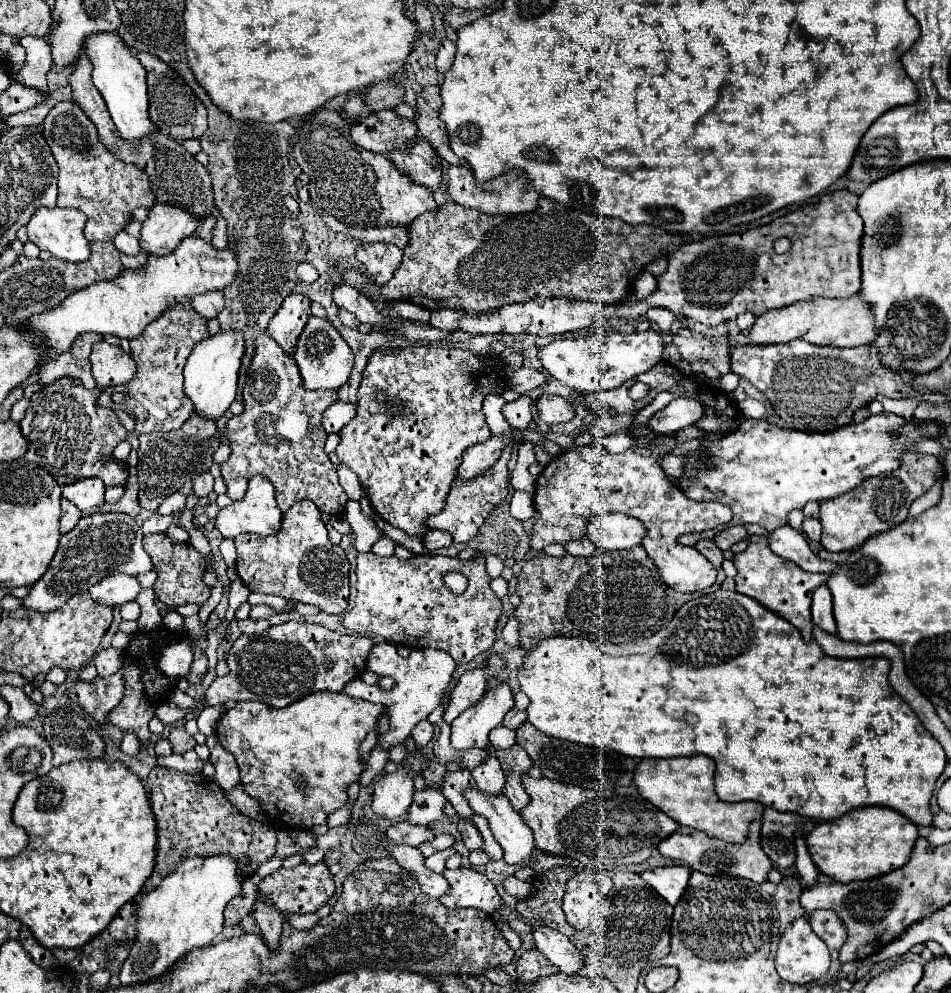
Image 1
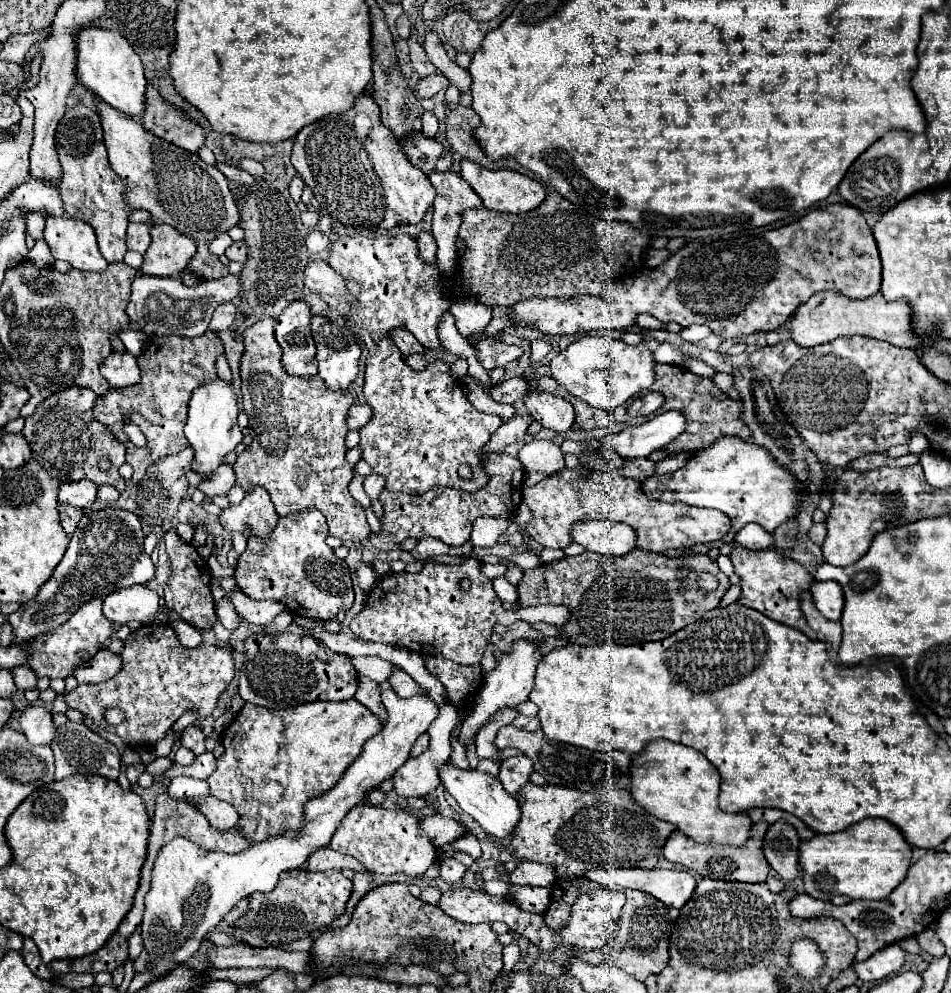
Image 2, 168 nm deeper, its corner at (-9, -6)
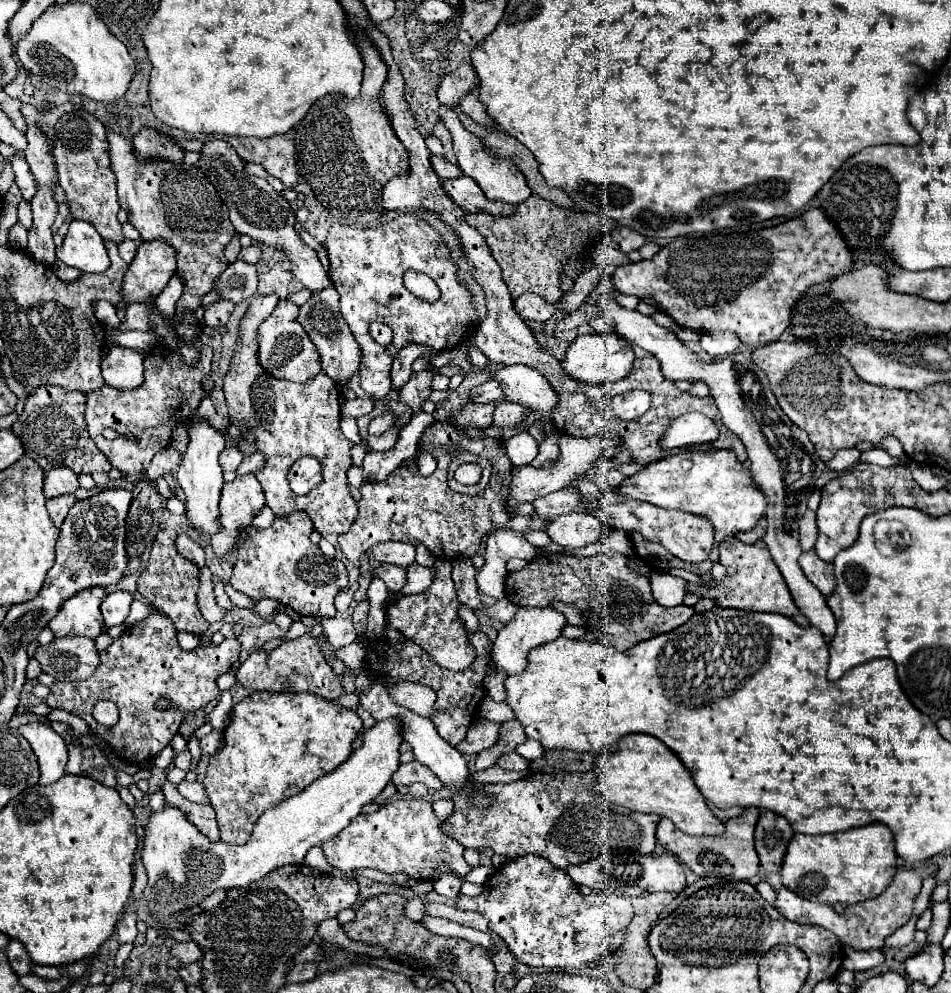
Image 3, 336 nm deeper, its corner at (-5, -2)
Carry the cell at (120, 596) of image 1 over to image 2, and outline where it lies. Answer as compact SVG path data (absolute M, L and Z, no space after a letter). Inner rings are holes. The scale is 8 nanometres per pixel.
M131 586L109 594L103 600L103 614L113 624L129 624L131 620L149 624L157 618L159 596L147 586Z

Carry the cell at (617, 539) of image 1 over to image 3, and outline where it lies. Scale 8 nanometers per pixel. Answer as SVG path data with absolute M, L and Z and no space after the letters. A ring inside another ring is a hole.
M571 512L565 516L557 516L557 520L549 522L545 532L551 536L553 542L565 548L581 548L599 542L607 530L595 516Z

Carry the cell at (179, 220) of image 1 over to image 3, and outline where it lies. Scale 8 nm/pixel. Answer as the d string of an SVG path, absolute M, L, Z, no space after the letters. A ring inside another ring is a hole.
M151 240L151 242L141 242L135 260L129 264L129 270L125 274L125 284L123 284L123 302L137 302L137 300L147 300L151 296L161 294L161 290L167 286L169 278L177 272L177 250L167 244L165 240Z

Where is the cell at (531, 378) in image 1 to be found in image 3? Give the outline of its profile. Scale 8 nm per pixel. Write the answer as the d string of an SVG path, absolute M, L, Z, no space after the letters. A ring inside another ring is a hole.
M489 380L481 386L475 386L471 390L471 400L475 400L475 402L499 402L499 400L503 400L501 384L495 380Z

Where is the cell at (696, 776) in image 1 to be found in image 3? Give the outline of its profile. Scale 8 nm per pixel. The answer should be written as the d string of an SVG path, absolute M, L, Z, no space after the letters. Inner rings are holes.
M629 734L619 740L617 750L611 756L601 756L595 766L597 792L605 802L625 806L643 814L659 814L669 818L681 832L689 836L721 836L725 834L725 822L719 820L707 806L701 790L695 786L693 776L683 768L679 756L673 756L661 740L649 734Z

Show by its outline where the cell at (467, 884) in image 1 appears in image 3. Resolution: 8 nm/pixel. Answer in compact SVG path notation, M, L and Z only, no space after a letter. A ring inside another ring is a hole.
M521 856L509 860L501 868L497 868L487 882L489 884L483 886L483 894L473 898L459 896L455 906L461 910L475 910L481 916L485 916L489 920L491 932L499 934L507 942L509 950L529 966L539 966L539 968L561 966L579 970L589 962L599 962L605 954L611 954L623 944L625 928L633 918L633 906L627 896L603 894L603 892L591 892L587 896L579 894L569 874L561 872L559 868L553 868L553 864L541 860L541 856Z

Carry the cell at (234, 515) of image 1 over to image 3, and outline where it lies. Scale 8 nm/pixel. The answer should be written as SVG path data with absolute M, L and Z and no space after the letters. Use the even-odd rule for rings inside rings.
M245 474L239 480L235 478L233 482L223 484L219 502L219 524L222 530L211 538L211 546L218 560L233 546L235 530L239 526L251 524L251 520L263 510L263 506L265 496L255 474Z

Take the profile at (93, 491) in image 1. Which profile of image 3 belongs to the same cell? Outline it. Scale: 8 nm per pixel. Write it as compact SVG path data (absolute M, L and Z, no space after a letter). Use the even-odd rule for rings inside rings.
M53 468L45 476L43 492L47 498L73 494L79 488L79 476L69 468Z

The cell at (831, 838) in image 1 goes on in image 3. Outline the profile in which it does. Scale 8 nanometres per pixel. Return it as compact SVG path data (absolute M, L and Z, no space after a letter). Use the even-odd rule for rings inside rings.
M865 824L837 834L795 834L781 868L783 886L813 902L857 904L877 898L897 872L895 840L885 824Z

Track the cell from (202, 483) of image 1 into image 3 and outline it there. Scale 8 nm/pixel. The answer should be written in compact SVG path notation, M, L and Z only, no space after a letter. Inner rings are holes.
M227 446L227 448L221 452L221 456L219 456L219 464L221 464L223 472L233 472L233 470L237 470L237 466L241 464L241 460L243 460L243 454L239 452L237 446Z

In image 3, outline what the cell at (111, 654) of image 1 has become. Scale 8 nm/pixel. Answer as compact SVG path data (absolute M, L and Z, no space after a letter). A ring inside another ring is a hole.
M61 638L39 646L35 660L57 680L85 680L99 666L99 652L93 640Z

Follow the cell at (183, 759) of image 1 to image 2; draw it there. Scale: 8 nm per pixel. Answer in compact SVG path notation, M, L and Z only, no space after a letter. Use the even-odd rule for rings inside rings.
M155 758L155 762L145 764L145 772L153 774L153 776L159 776L159 774L163 774L171 764L173 764L171 758Z

